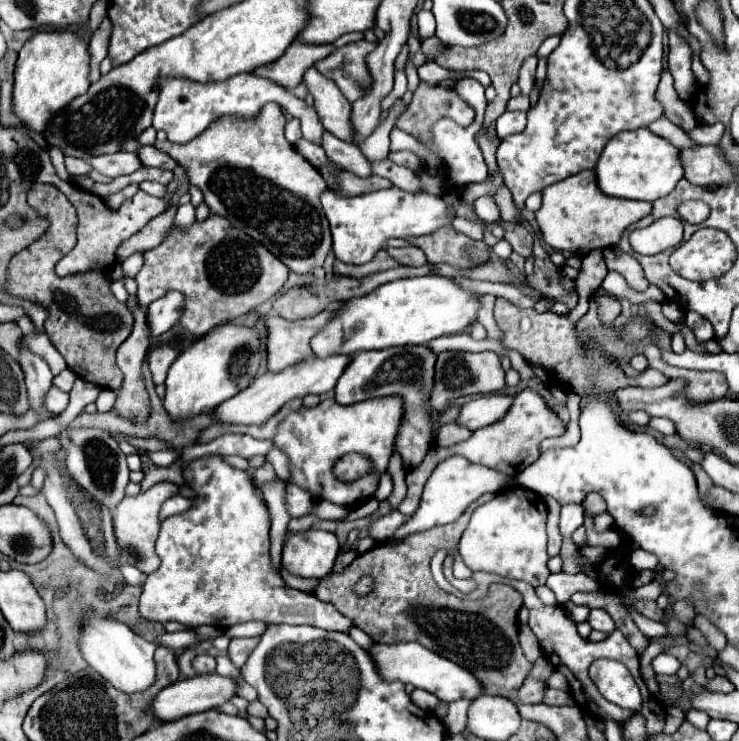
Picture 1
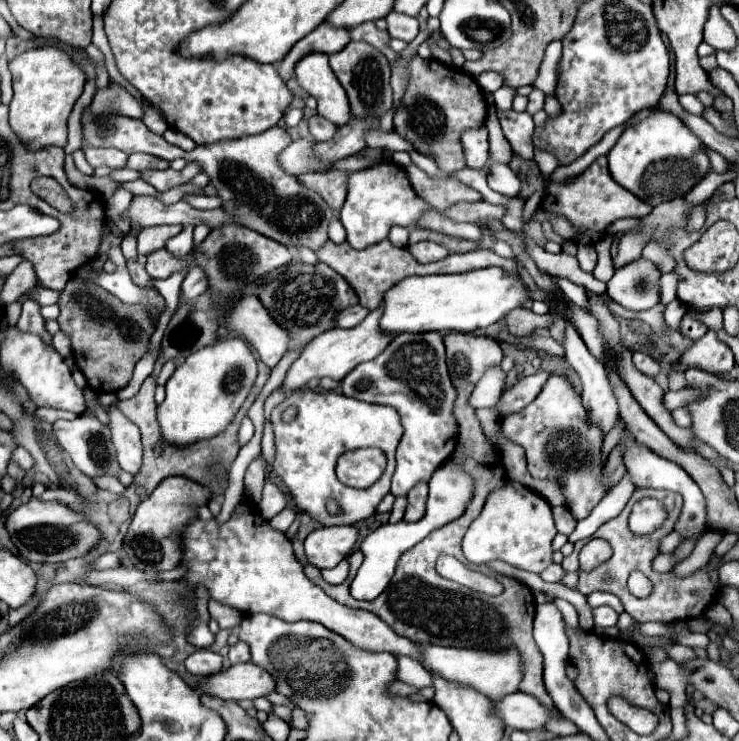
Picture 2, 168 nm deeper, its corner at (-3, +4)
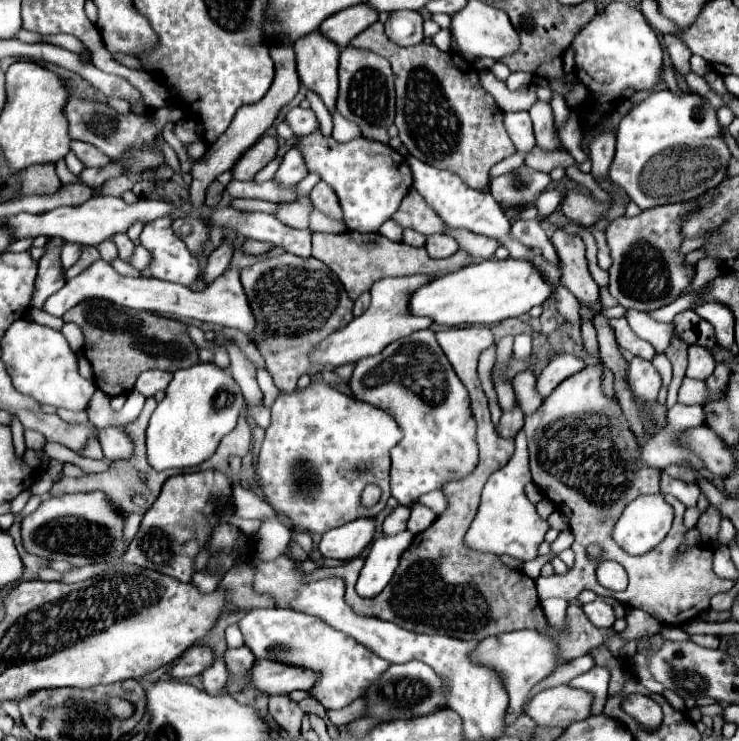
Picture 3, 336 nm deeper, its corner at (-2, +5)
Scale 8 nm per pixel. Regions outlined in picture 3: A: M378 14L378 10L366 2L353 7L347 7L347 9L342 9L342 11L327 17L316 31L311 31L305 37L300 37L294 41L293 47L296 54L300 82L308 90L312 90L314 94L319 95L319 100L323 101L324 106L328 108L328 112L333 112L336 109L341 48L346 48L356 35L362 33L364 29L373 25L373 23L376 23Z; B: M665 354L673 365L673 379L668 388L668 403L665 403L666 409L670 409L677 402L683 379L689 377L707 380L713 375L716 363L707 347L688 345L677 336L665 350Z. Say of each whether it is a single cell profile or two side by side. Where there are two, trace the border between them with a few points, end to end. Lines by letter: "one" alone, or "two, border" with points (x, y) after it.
A: two, border (319, 29), (330, 39), (340, 48)
B: two, border (689, 345), (686, 350), (685, 376)

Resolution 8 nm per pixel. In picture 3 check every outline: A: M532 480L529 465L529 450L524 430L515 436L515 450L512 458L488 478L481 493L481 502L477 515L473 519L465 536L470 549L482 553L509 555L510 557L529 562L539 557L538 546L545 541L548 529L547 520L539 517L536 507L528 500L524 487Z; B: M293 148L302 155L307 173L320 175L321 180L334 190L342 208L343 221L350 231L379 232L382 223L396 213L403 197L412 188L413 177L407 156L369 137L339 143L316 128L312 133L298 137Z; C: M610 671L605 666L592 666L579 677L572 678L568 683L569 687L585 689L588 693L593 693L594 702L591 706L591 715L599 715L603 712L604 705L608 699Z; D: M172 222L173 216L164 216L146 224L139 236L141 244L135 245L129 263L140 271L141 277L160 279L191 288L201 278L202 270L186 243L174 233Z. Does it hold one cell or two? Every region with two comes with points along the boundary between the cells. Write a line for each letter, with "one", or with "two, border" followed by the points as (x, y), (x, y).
A: one
B: one
C: one
D: two, border (140, 244), (150, 256), (149, 262), (140, 271)

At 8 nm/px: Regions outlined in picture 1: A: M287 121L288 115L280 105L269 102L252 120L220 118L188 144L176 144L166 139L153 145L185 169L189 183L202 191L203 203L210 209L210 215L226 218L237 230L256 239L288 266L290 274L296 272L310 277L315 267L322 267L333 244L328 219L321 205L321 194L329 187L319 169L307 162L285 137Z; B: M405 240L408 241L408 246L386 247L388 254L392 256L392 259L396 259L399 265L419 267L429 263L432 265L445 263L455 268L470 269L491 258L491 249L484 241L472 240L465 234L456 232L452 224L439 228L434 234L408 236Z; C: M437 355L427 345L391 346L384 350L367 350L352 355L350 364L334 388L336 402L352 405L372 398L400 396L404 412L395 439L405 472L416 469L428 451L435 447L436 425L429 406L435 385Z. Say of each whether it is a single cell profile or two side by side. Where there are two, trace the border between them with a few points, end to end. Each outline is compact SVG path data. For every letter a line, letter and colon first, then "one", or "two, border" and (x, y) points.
A: one
B: two, border (409, 245), (416, 245), (429, 262)
C: one

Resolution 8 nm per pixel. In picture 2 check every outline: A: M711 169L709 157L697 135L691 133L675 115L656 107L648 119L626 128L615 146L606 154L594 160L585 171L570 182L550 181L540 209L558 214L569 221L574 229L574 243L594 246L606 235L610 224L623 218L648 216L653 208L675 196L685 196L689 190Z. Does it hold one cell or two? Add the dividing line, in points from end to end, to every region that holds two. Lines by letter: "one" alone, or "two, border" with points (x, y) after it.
A: two, border (606, 156), (607, 171), (611, 178), (653, 207)

